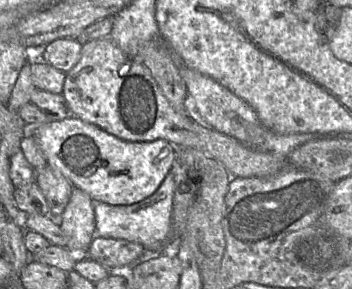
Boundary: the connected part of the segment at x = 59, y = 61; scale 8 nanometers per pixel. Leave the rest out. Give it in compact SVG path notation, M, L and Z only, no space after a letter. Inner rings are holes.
M59 38L46 45L40 52L33 52L32 59L41 59L67 73L78 63L82 46L77 38Z

